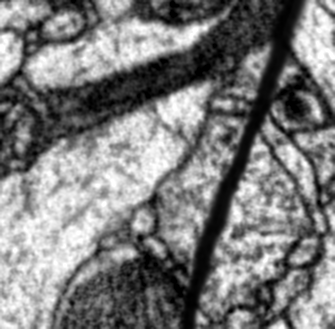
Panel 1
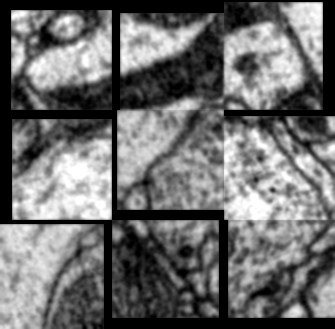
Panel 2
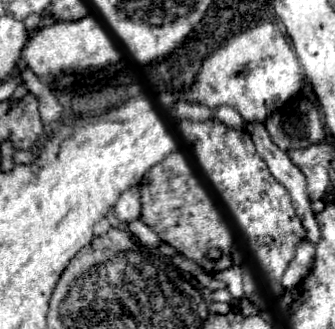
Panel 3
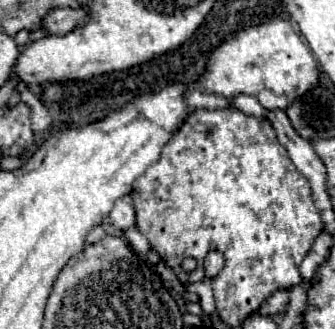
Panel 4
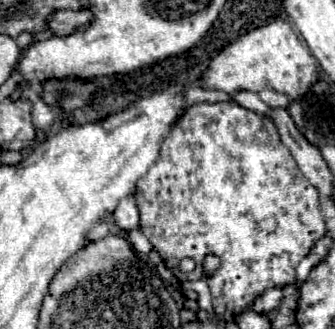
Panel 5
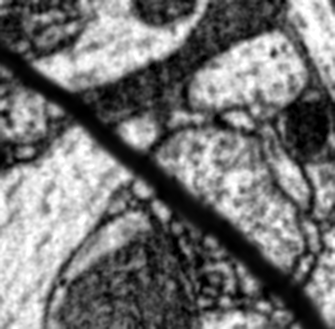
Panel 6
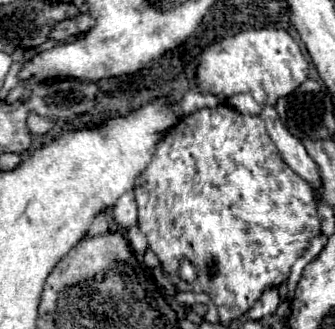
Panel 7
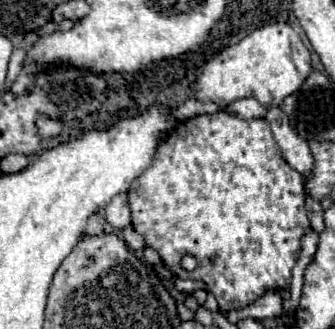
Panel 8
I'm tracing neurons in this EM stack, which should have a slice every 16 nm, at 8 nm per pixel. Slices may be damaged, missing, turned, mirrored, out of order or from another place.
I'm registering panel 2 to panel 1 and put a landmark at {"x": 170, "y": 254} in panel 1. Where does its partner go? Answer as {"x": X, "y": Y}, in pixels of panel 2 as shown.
{"x": 151, "y": 235}

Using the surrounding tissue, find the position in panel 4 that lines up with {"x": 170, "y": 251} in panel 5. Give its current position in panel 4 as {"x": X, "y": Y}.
{"x": 170, "y": 249}

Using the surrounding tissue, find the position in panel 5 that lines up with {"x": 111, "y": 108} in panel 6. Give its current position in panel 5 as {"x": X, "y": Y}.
{"x": 130, "y": 91}

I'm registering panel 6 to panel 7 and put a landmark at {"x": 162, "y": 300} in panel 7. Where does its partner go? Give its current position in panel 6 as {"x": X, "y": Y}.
{"x": 182, "y": 272}

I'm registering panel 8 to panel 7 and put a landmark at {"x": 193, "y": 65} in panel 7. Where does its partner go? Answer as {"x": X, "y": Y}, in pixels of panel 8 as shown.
{"x": 196, "y": 74}

